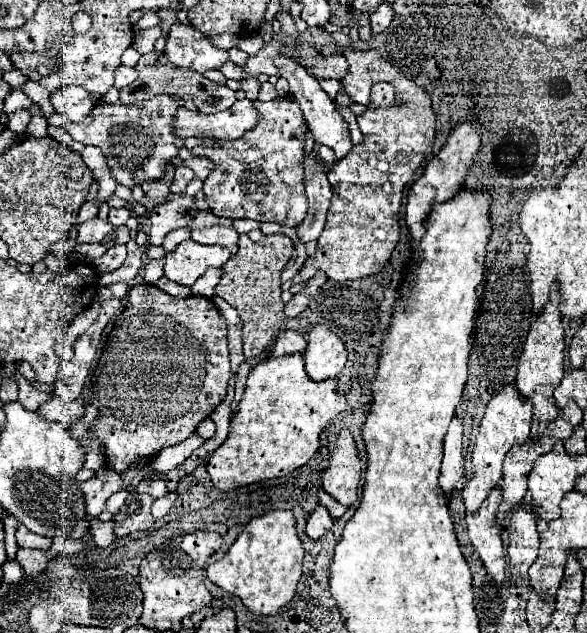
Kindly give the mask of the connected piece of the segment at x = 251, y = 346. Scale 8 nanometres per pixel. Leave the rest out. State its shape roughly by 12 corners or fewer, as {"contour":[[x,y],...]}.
{"contour":[[293,240],[253,242],[221,268],[215,296],[243,318],[243,352],[263,354],[285,328],[281,272]]}

